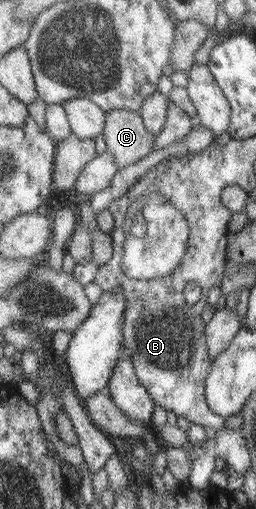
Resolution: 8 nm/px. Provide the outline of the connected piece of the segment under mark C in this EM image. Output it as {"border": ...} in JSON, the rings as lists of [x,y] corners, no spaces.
{"border":[[[115,109],[108,111],[104,136],[106,151],[115,156],[119,168],[135,164],[155,150],[156,136],[147,130],[141,113],[132,110]]]}

